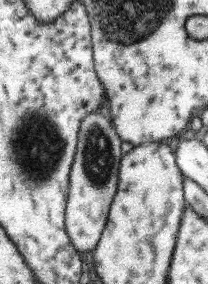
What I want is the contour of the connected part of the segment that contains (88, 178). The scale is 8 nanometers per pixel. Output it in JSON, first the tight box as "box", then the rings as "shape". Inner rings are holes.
{"box":[64,108,122,251],"shape":[[[99,108],[81,120],[76,142],[77,163],[73,163],[73,183],[68,183],[69,207],[64,207],[64,227],[69,227],[68,238],[73,239],[72,246],[77,248],[77,251],[92,251],[106,224],[108,209],[118,186],[118,167],[122,156],[119,150],[121,142],[113,130],[111,121],[101,116]]]}

